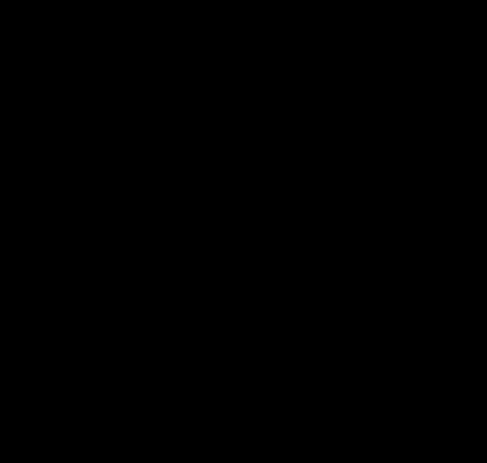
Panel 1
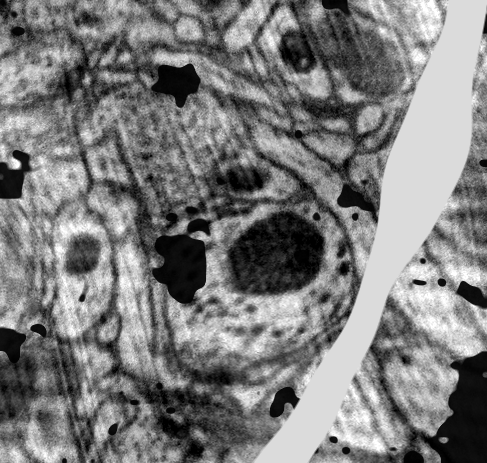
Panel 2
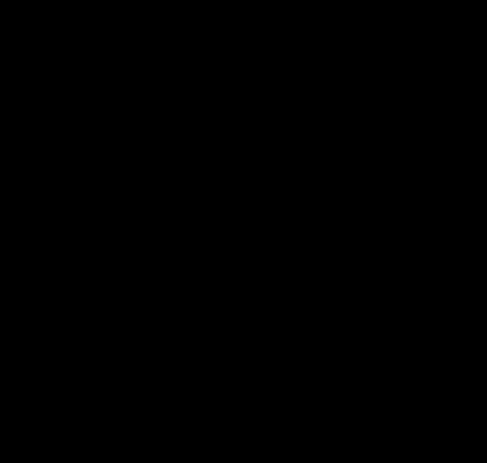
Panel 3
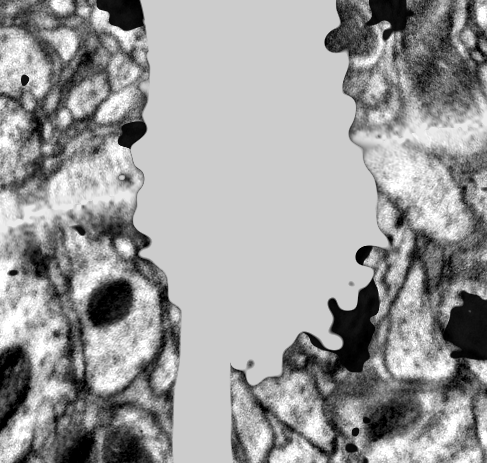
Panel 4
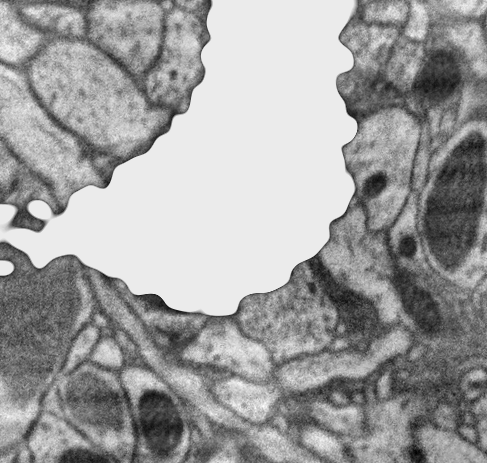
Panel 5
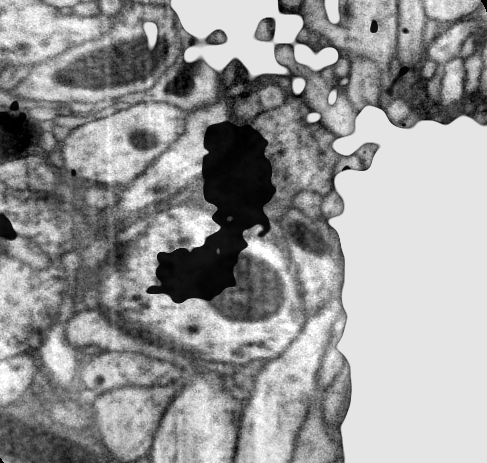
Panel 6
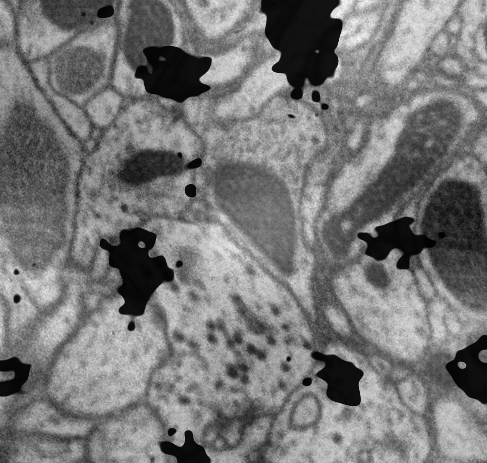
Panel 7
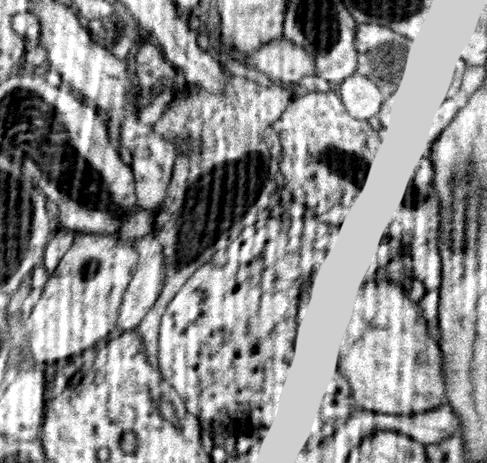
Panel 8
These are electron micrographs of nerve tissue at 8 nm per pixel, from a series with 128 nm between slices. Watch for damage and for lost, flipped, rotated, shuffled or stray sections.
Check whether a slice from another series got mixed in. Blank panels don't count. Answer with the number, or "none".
none

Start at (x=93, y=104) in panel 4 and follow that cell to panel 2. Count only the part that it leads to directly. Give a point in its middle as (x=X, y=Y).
(x=96, y=8)

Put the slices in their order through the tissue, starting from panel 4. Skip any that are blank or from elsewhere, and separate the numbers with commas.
4, 2, 6, 5, 7, 8

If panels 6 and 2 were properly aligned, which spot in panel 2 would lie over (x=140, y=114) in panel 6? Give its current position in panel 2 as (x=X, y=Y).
(x=61, y=250)

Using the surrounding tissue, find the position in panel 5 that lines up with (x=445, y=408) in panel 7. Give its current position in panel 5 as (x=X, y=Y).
(x=439, y=47)

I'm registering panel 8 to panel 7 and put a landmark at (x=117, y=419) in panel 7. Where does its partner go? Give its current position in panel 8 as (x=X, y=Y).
(x=390, y=426)

